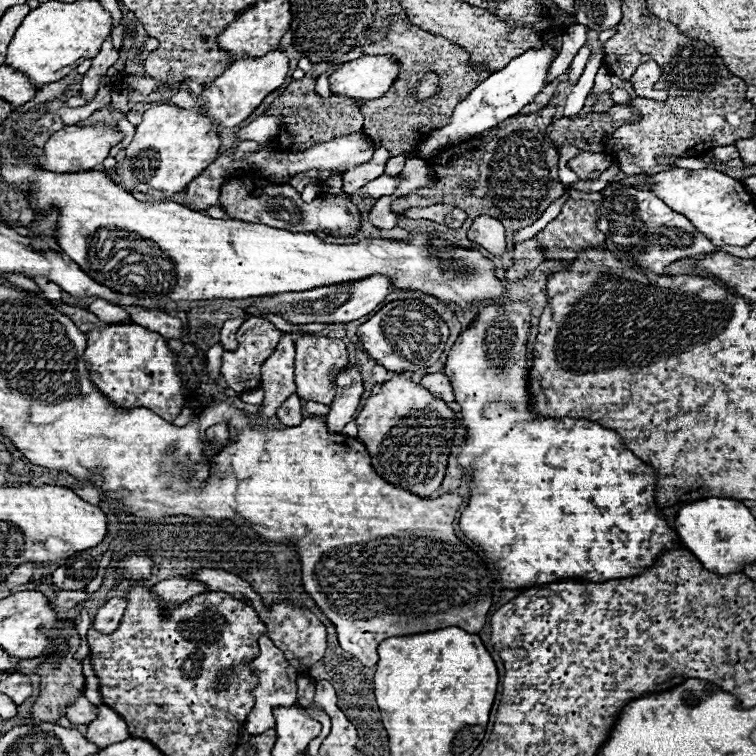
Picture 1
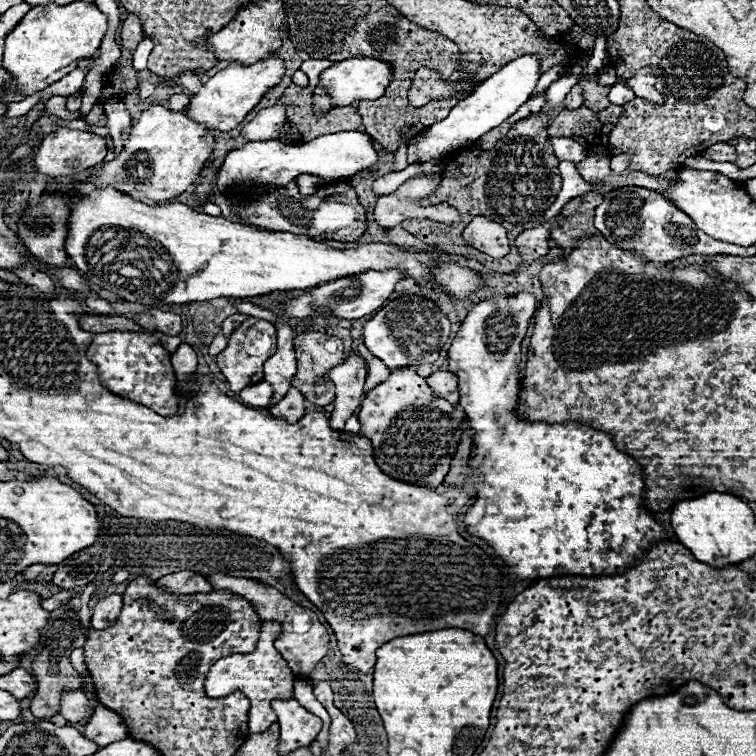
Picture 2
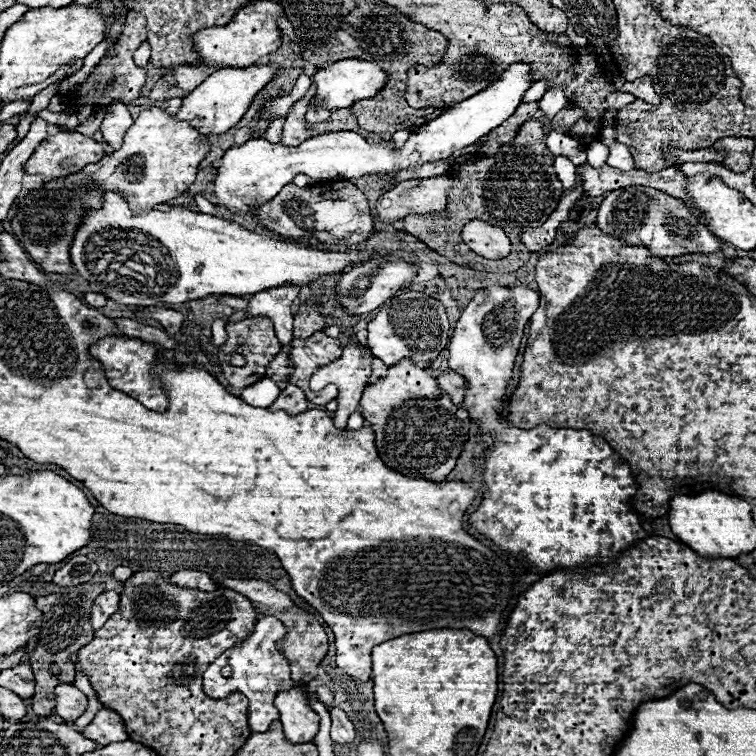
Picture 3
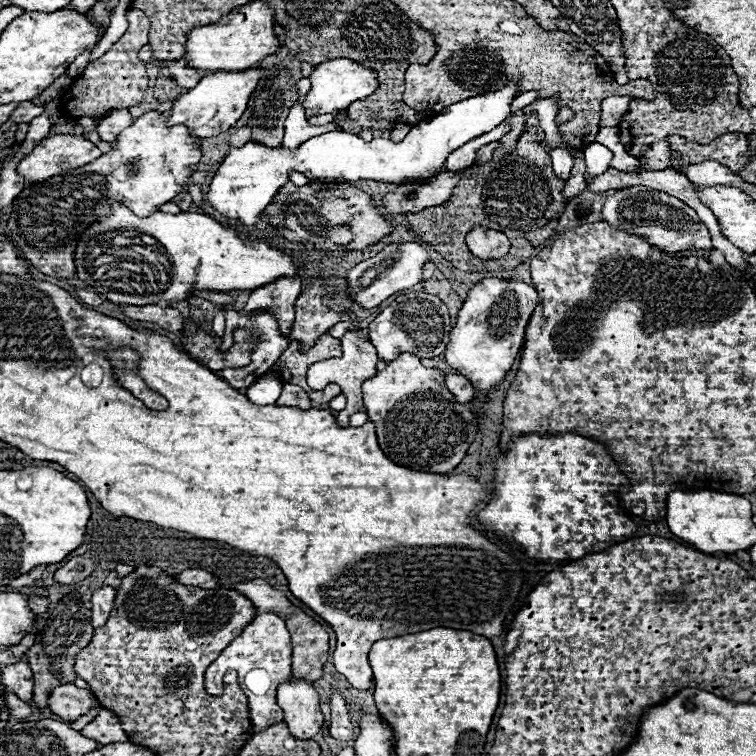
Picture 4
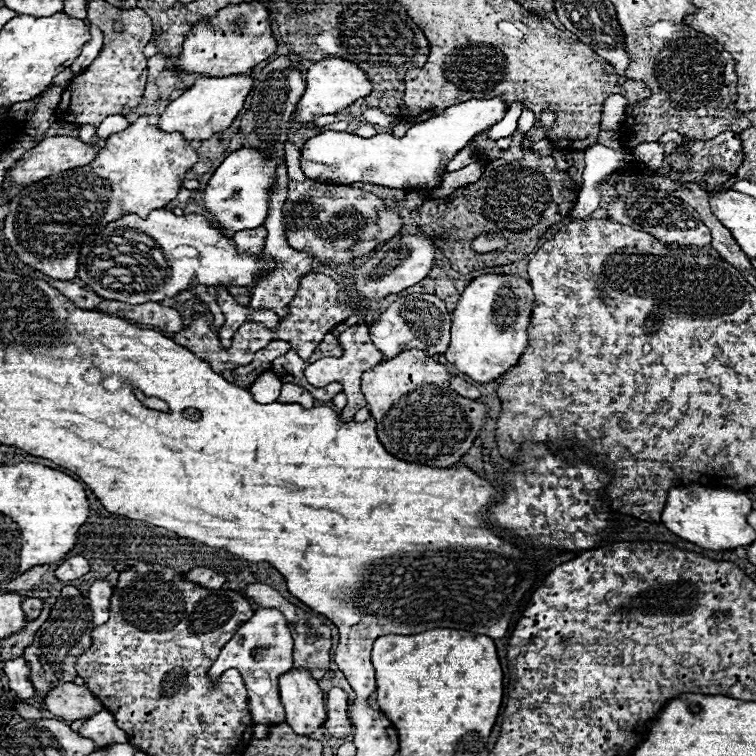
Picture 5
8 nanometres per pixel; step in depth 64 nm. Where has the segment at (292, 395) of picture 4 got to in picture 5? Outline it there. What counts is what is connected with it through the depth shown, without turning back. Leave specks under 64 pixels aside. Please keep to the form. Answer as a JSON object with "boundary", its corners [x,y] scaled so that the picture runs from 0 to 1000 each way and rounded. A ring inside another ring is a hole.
{"boundary":[[[376,508],[368,532],[392,532],[397,537],[415,537],[415,526],[407,516],[392,511],[392,508]]]}

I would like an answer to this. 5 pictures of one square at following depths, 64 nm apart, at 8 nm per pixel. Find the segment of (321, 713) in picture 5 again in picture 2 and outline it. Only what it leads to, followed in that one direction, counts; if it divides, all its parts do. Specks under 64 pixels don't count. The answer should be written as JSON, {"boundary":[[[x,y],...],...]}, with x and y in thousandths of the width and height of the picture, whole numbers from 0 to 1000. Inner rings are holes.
{"boundary":[[[392,923],[360,929],[370,958],[370,995],[386,995],[399,987],[410,987],[426,963],[426,952],[399,937]]]}

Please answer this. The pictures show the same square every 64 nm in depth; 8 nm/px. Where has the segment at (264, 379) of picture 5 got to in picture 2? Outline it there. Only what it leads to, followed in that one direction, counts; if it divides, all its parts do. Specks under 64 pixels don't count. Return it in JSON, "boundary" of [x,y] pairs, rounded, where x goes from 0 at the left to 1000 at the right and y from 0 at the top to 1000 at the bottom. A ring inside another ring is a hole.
{"boundary":[[[341,505],[336,511],[328,511],[317,519],[317,529],[328,537],[336,537],[336,540],[352,540],[357,532],[360,532],[360,521],[362,521],[362,513],[360,508],[354,505]]]}

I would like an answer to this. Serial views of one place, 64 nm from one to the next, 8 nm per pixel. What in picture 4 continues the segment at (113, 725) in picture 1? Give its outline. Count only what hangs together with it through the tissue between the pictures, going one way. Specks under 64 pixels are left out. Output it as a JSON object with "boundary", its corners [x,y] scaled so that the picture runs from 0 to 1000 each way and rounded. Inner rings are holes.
{"boundary":[[[135,937],[130,942],[130,947],[106,966],[106,971],[111,971],[114,976],[127,979],[132,987],[169,979],[167,968],[161,966],[161,960],[156,955],[156,947],[148,939],[140,939],[140,937]]]}

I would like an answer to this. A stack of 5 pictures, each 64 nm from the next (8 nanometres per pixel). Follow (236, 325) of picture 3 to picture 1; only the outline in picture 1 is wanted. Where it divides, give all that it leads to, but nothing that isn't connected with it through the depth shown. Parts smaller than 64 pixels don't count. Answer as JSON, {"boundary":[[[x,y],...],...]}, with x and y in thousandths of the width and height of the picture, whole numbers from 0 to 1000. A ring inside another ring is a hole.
{"boundary":[[[331,418],[320,431],[317,437],[312,439],[312,450],[315,450],[315,460],[312,463],[304,463],[304,466],[296,466],[294,471],[294,497],[299,503],[299,508],[320,521],[325,516],[333,516],[333,513],[341,513],[344,511],[344,484],[349,481],[349,476],[362,466],[368,450],[370,450],[370,437],[362,434],[354,423],[349,421],[341,421],[341,418]]]}

